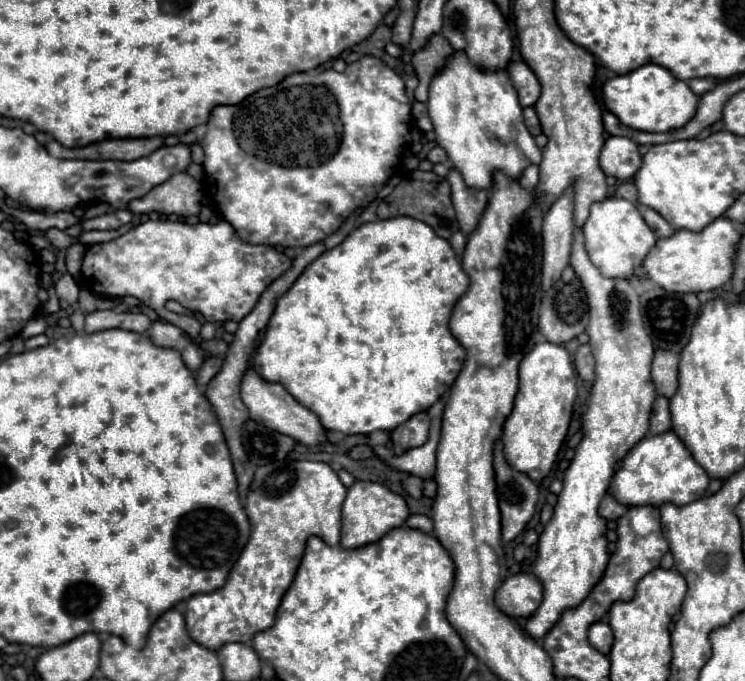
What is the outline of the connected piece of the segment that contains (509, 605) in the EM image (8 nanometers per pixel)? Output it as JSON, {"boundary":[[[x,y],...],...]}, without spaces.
{"boundary":[[[532,573],[508,577],[496,591],[496,605],[510,617],[530,617],[542,603],[542,583]]]}

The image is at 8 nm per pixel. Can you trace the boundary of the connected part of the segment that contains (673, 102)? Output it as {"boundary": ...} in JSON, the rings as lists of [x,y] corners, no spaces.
{"boundary":[[[654,63],[642,65],[634,69],[634,73],[608,79],[602,85],[602,101],[604,107],[612,111],[624,125],[650,133],[664,133],[676,127],[684,127],[694,117],[698,105],[698,97],[684,81],[676,79],[666,67]]]}

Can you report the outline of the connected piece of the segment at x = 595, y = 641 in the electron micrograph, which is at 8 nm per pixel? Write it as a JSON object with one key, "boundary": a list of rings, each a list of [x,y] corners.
{"boundary":[[[594,623],[588,631],[588,639],[594,649],[598,649],[602,655],[608,655],[612,649],[612,629],[608,623]]]}

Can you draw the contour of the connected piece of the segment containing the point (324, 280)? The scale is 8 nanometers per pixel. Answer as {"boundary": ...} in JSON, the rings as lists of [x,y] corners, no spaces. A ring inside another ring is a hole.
{"boundary":[[[394,217],[394,219],[378,219],[378,221],[364,223],[358,229],[354,229],[338,247],[328,249],[318,259],[314,259],[298,277],[298,281],[278,299],[272,315],[272,325],[268,323],[266,335],[256,351],[254,369],[266,381],[282,383],[286,391],[300,405],[306,405],[306,409],[318,415],[318,419],[328,431],[340,431],[344,435],[370,435],[374,431],[392,431],[398,425],[402,425],[406,419],[410,419],[414,413],[430,409],[450,389],[450,385],[458,377],[466,351],[450,333],[448,317],[452,313],[454,303],[466,289],[468,289],[468,277],[462,271],[462,265],[456,259],[454,249],[446,239],[438,237],[434,229],[430,229],[430,225],[412,217]]]}

